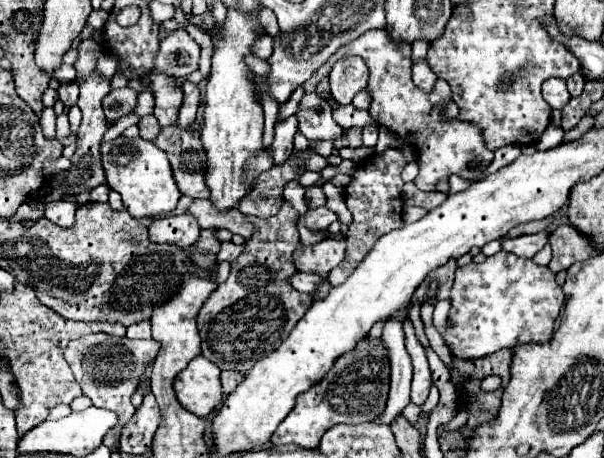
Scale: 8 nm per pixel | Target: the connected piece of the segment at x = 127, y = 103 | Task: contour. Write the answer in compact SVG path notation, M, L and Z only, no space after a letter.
M123 87L123 89L113 89L105 99L103 99L103 111L109 121L117 121L123 115L131 113L137 105L137 91Z

